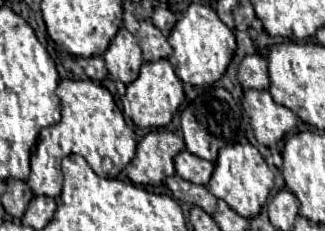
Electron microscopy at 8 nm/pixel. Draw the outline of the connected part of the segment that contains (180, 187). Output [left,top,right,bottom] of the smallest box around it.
[165,176,217,214]

